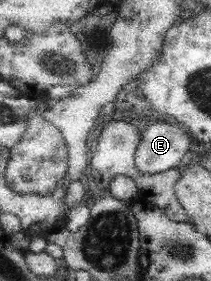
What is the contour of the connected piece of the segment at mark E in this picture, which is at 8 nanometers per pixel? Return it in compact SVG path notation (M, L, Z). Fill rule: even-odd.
M153 118L150 125L140 133L140 142L134 153L134 166L139 173L161 174L175 168L187 149L189 137L185 135L185 129L181 131L176 125L167 125L160 118Z

